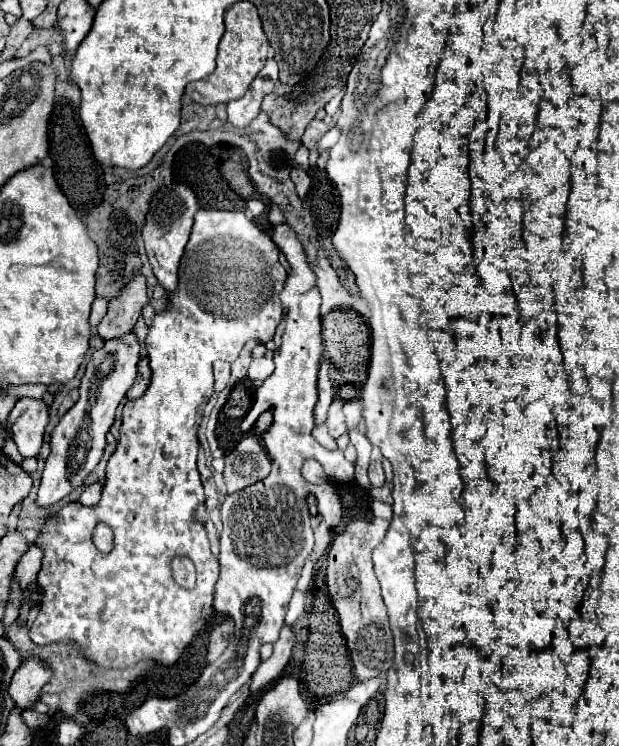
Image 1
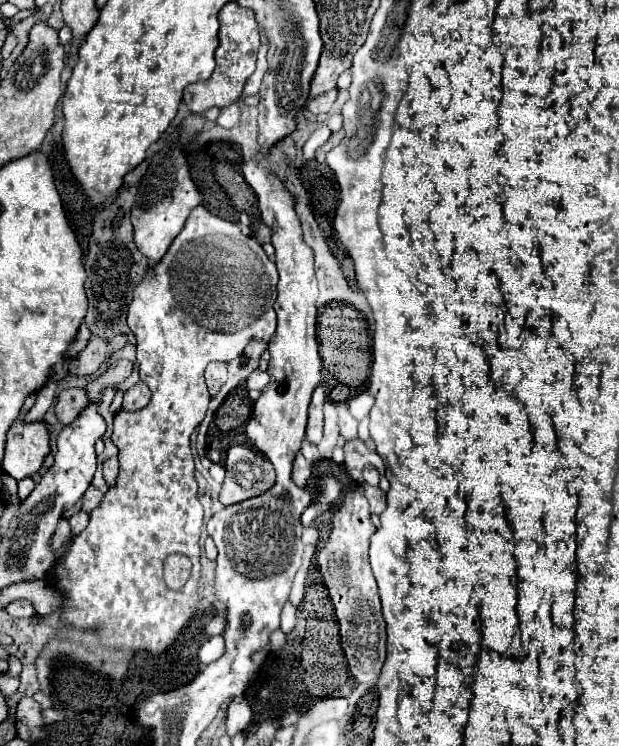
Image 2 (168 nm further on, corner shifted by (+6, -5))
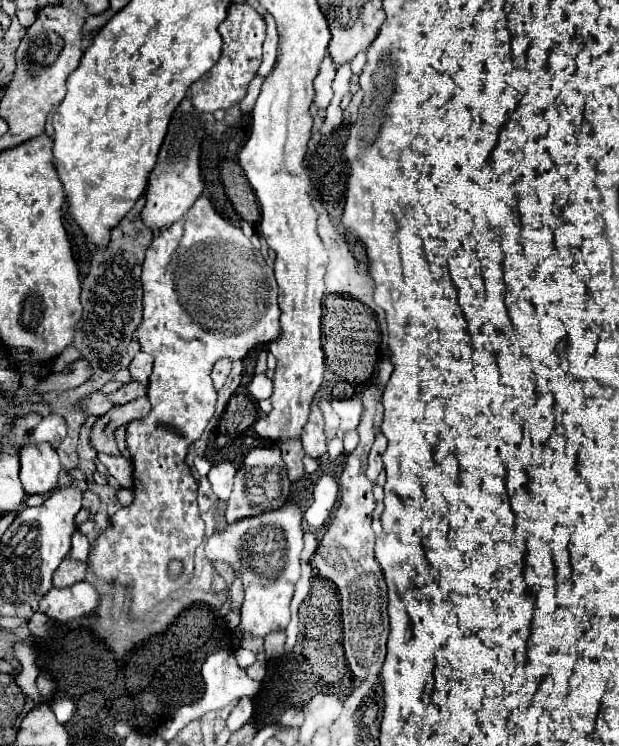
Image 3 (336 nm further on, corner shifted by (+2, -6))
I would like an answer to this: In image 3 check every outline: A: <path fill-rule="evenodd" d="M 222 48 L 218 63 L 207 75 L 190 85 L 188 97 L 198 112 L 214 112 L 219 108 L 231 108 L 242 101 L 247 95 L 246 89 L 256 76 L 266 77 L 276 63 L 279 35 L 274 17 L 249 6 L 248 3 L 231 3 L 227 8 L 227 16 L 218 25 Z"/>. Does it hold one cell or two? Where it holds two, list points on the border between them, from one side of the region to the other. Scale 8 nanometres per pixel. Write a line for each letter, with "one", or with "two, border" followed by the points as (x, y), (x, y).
A: two, border (262, 14), (266, 28), (262, 42), (262, 60), (256, 71), (257, 74)

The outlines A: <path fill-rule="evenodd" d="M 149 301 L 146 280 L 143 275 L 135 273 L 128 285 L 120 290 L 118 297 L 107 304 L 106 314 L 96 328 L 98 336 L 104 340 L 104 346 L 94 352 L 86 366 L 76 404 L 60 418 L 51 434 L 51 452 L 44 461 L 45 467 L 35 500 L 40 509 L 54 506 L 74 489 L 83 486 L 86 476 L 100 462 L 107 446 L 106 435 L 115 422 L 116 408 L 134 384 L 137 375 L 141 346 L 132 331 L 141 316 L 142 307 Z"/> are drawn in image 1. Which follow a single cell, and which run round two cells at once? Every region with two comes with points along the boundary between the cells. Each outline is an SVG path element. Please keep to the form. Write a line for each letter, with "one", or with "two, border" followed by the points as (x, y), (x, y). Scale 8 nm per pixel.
A: two, border (132, 333), (129, 332), (117, 339), (104, 341)

